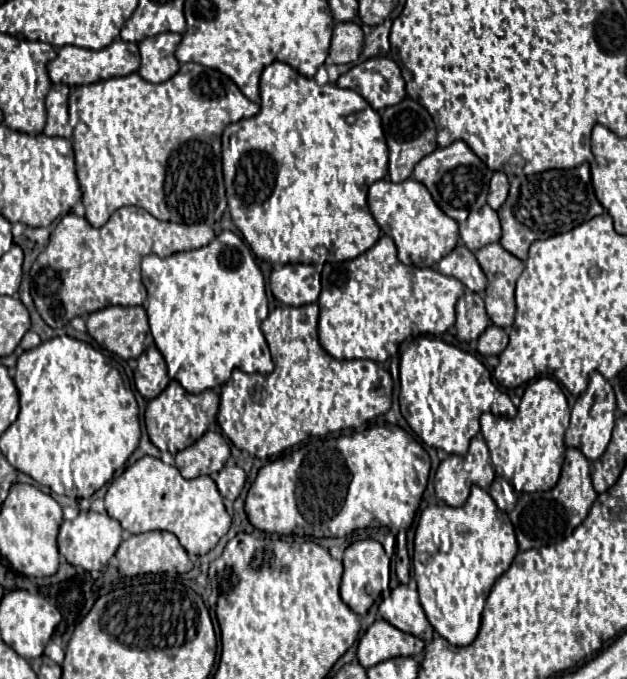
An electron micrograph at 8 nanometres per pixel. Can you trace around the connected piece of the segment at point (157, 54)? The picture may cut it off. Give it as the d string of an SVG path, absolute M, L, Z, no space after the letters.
M172 32L142 40L138 44L140 56L142 56L142 66L140 66L138 74L144 80L154 82L154 84L170 80L180 70L180 64L174 56L174 50L180 44L180 40L182 40L182 36L172 34Z

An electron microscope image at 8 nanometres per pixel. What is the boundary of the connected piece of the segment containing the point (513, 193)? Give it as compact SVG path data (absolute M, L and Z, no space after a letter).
M588 164L572 170L548 170L534 176L510 176L508 200L498 210L502 222L500 244L524 262L532 242L568 232L602 212L604 208L594 196Z

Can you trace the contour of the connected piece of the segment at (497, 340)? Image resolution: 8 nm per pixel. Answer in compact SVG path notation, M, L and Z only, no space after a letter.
M490 324L482 336L478 338L478 352L482 356L492 356L492 354L500 354L504 348L508 346L508 334L504 328L498 328L494 324Z

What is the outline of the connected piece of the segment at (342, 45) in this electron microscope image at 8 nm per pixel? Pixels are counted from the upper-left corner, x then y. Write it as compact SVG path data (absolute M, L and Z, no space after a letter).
M340 22L334 26L330 44L330 62L334 64L354 64L362 52L364 34L354 22Z

